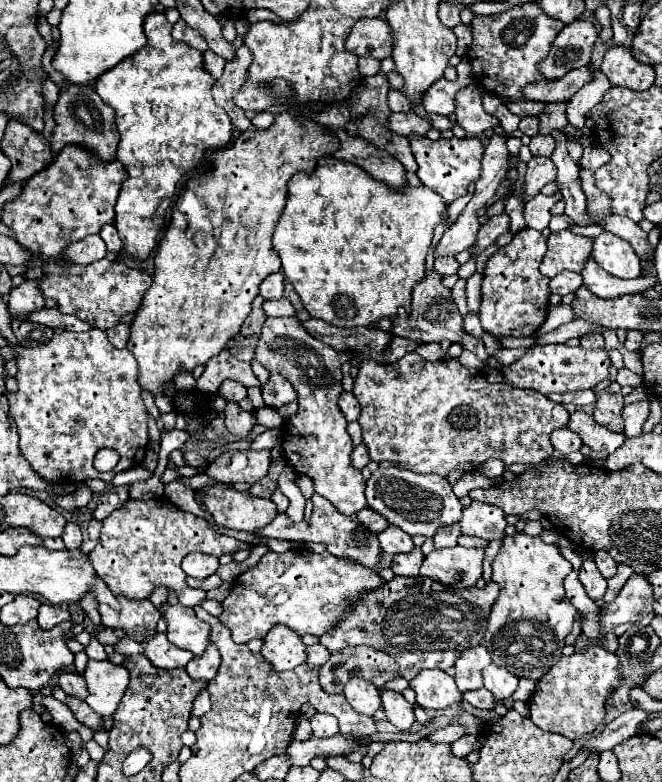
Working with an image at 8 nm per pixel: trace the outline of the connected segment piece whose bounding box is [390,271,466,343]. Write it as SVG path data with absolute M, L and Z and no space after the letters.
M430 273L426 275L412 291L412 311L406 313L398 313L392 321L392 335L398 337L406 337L406 339L414 339L414 341L422 341L422 343L440 343L442 339L450 339L452 343L456 343L460 337L466 335L464 327L462 327L462 317L460 311L456 307L456 303L452 301L450 289L446 289L440 283L440 275L438 273Z

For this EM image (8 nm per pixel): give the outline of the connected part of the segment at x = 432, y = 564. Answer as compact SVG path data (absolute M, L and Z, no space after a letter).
M460 545L450 549L434 549L426 555L420 575L440 581L452 589L468 589L482 577L482 561L484 549L466 549Z

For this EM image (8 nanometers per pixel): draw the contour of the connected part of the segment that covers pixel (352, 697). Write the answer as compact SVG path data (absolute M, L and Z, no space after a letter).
M352 677L346 683L344 695L346 695L348 703L352 705L352 709L362 715L372 717L376 713L376 709L380 707L380 691L372 683L358 679L358 677Z

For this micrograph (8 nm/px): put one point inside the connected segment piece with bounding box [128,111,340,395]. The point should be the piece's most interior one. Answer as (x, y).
(218, 249)

